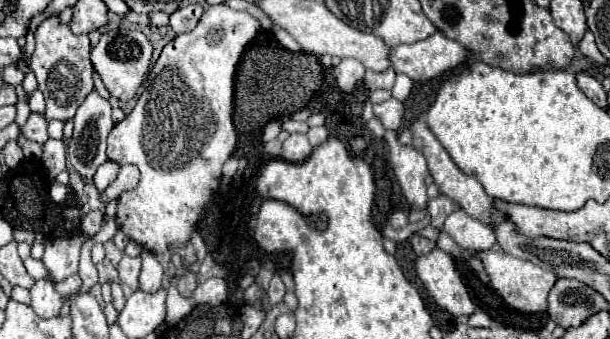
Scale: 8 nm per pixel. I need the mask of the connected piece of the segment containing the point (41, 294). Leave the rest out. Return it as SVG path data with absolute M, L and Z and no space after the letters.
M49 279L35 281L35 285L29 289L29 293L31 293L31 307L35 309L35 313L41 319L49 319L49 317L59 315L59 311L63 307L63 299L55 291L53 281L49 281Z

